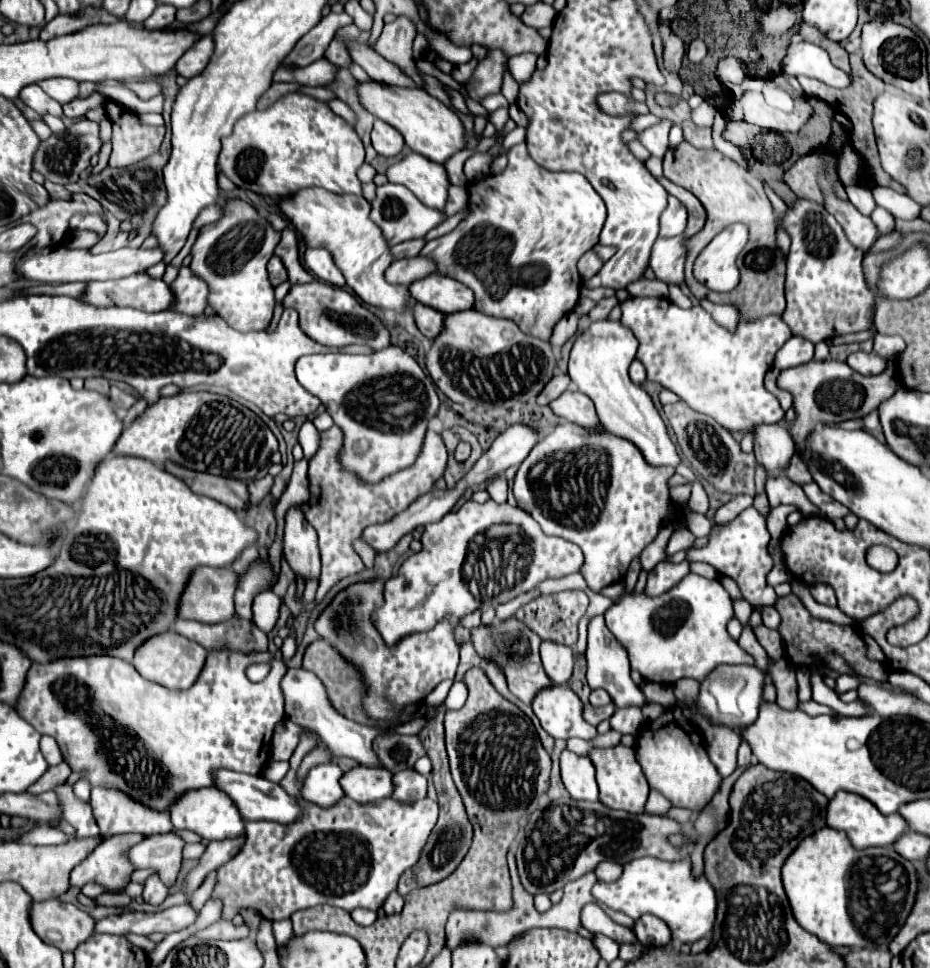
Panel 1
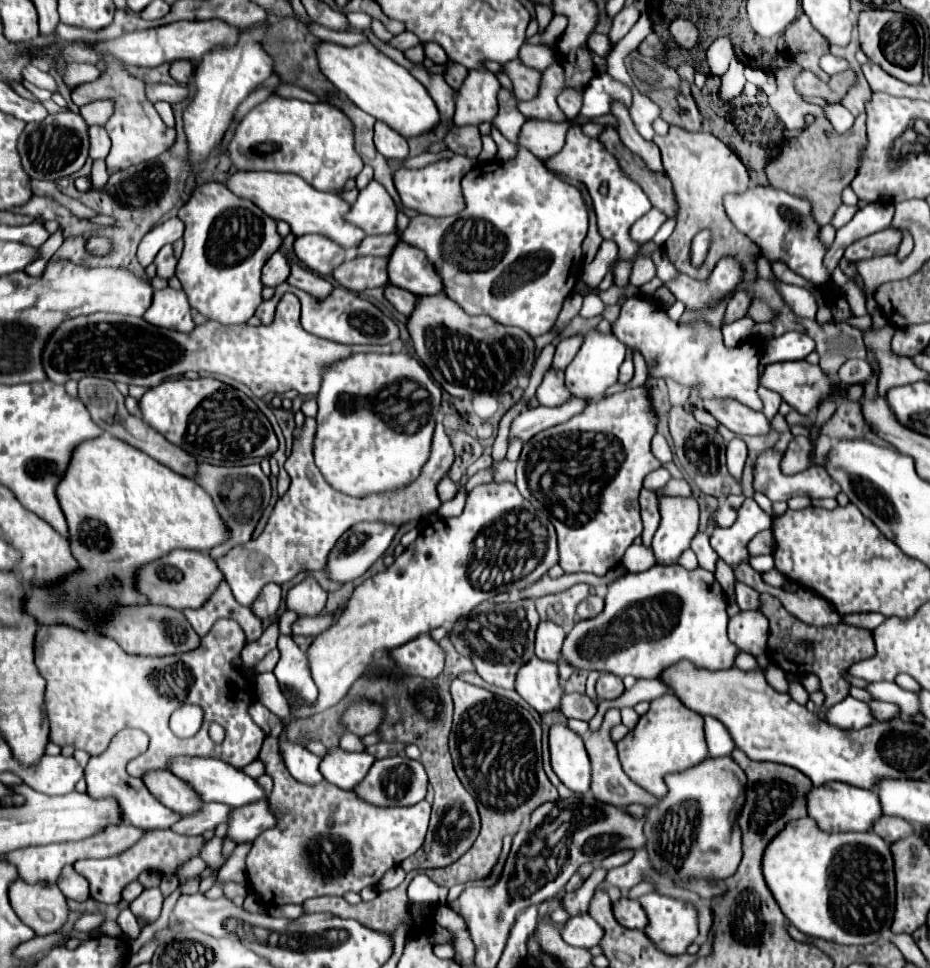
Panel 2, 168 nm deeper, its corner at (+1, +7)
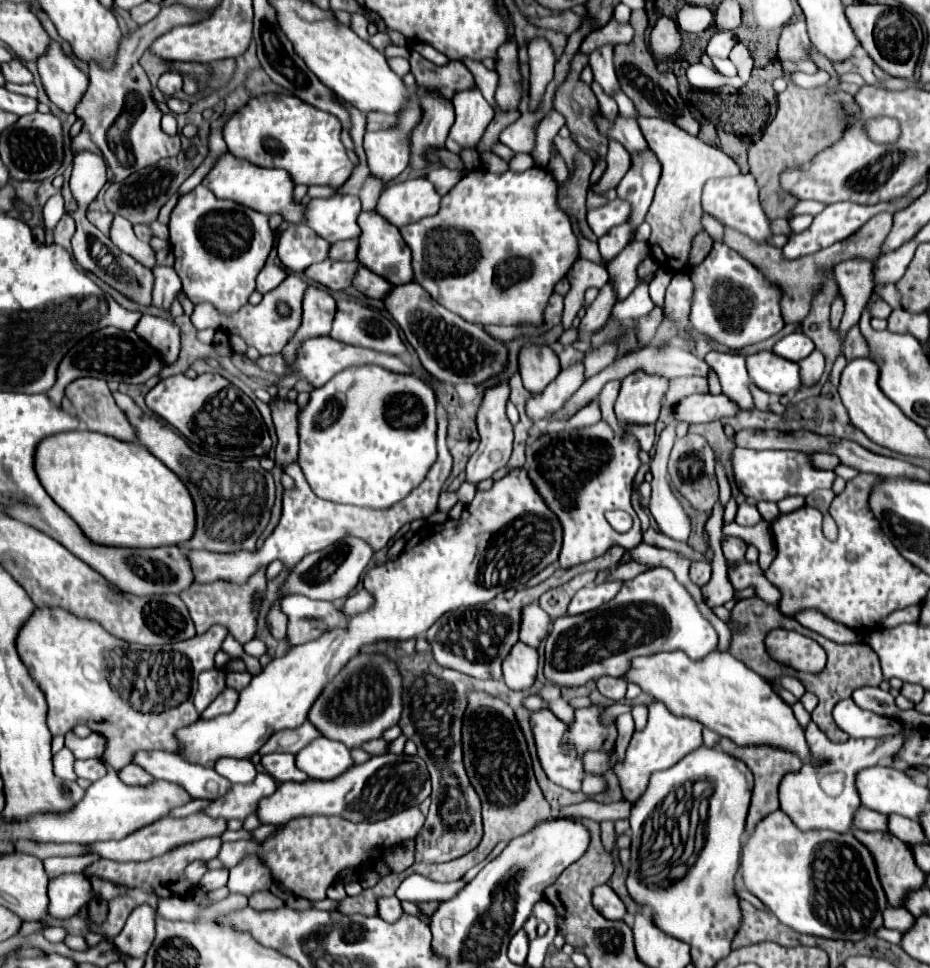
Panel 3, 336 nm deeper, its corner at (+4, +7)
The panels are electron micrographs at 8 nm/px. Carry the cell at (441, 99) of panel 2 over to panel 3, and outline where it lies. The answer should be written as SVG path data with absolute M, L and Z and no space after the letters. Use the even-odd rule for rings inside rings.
M416 88L422 106L422 120L412 132L412 168L422 170L426 160L422 158L428 146L444 146L448 132L454 124L454 106L438 90Z

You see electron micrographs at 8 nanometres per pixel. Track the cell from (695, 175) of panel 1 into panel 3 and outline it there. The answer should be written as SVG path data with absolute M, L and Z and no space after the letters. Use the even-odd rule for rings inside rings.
M638 118L638 124L642 128L642 134L656 152L660 164L662 164L662 176L656 188L654 202L646 214L646 222L652 226L652 236L648 240L652 258L658 262L660 268L668 268L674 274L688 270L690 266L690 250L694 238L704 232L702 224L702 188L712 178L724 178L724 176L738 176L740 168L738 164L724 154L720 148L710 146L702 142L698 136L692 136L678 128L672 122L664 122L660 118Z

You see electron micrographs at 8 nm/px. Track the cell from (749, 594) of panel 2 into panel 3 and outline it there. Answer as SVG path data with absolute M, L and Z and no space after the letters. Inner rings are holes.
M742 562L736 568L728 568L728 580L732 582L736 592L740 592L748 586L756 586L758 592L764 592L764 588L766 588L764 572L760 570L758 564L750 564L750 562Z

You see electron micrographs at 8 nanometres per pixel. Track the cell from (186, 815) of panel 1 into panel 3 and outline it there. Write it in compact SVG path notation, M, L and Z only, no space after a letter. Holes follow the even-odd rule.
M132 764L132 766L126 766L124 770L118 772L120 780L124 784L130 784L130 786L148 786L154 782L152 774L148 774L144 768L140 768L138 764Z

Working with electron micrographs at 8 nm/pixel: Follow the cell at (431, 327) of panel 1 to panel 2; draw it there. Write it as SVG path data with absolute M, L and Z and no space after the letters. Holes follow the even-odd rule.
M387 284L387 286L383 288L383 294L385 294L385 298L387 298L399 312L403 312L405 316L411 314L413 304L415 304L415 296L413 296L411 292L407 292L407 290L403 290L403 288L397 288L397 286L393 286L393 284Z

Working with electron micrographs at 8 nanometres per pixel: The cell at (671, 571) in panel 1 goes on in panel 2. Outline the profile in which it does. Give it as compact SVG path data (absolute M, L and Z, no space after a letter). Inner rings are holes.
M661 496L659 498L661 522L653 536L653 552L659 564L675 564L683 550L689 548L691 538L697 534L699 506L695 498Z

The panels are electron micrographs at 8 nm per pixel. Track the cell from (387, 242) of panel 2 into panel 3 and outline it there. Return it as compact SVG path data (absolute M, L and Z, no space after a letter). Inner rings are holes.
M344 240L332 244L332 260L354 260L358 254L358 240Z

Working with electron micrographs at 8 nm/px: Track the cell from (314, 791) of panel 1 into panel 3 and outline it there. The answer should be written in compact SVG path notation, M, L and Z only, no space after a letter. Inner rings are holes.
M268 754L268 756L262 756L262 766L278 782L286 782L286 780L306 782L306 780L310 780L310 776L296 766L296 756L294 754Z

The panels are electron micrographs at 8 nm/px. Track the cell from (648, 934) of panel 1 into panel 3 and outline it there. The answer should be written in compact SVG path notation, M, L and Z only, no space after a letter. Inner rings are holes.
M598 886L598 890L592 894L592 902L596 910L608 918L608 920L624 920L626 916L626 906L618 898L618 894L610 886Z

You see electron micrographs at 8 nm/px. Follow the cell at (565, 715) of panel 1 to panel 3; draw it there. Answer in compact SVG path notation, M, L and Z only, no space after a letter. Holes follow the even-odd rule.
M518 642L512 648L512 654L504 660L502 672L504 672L504 682L508 688L512 688L512 690L530 688L536 682L538 652L532 650L530 646L524 646L522 642Z

